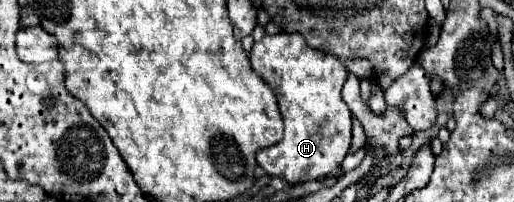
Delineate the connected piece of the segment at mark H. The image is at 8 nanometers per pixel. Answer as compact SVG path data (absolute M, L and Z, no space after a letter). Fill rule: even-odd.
M299 33L265 35L249 53L253 71L275 91L283 115L283 139L257 153L257 163L273 177L295 185L331 175L351 147L351 111L341 97L345 65L331 53L311 49ZM331 125L331 127L329 127ZM331 131L331 133L329 133Z

